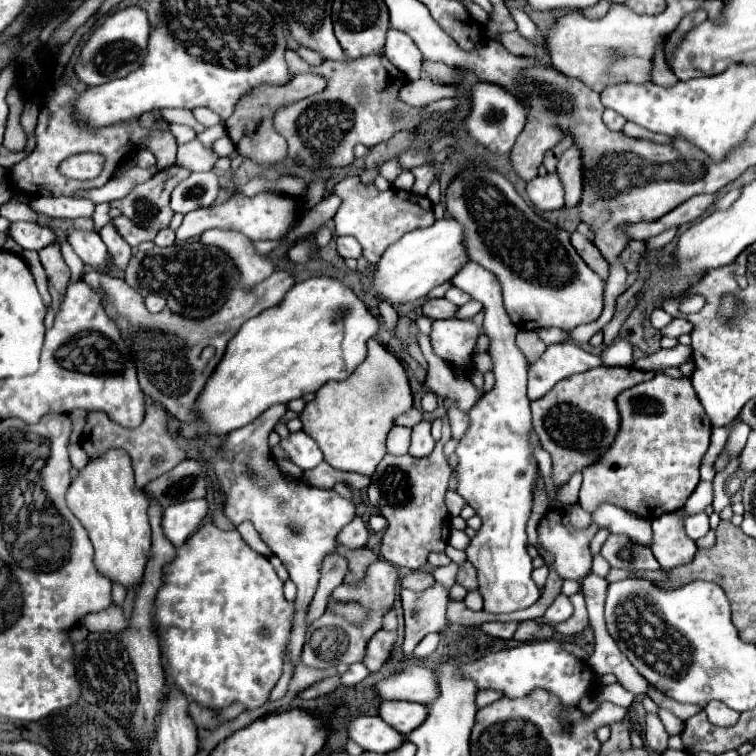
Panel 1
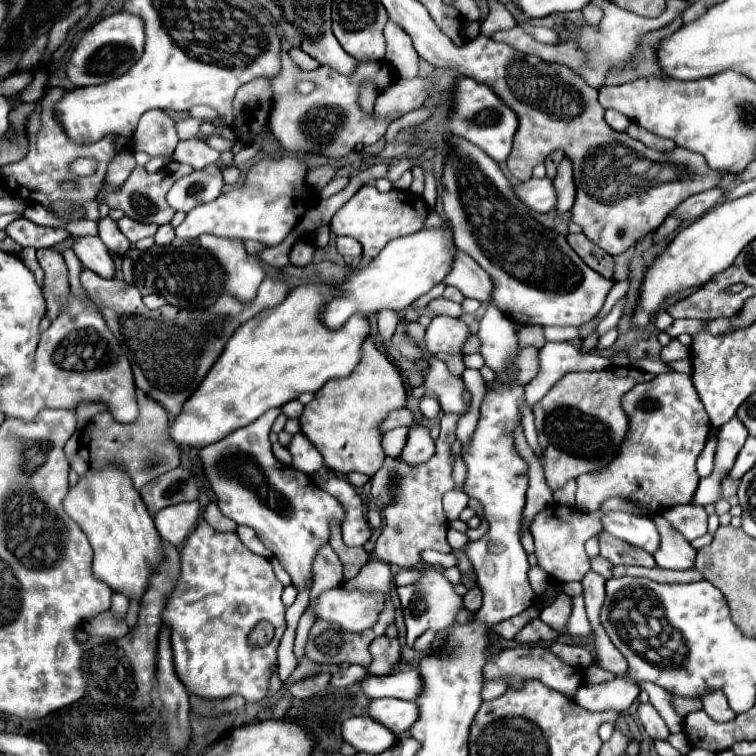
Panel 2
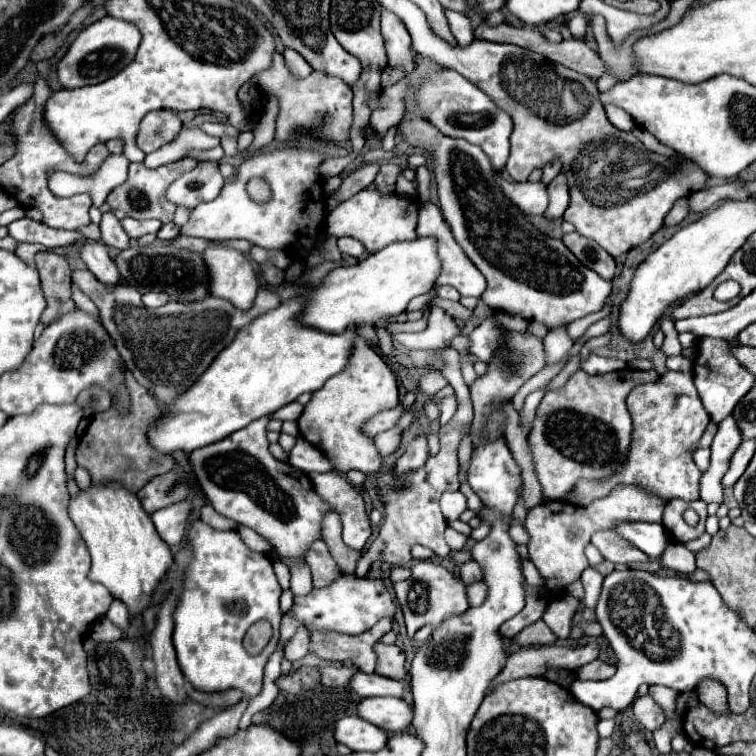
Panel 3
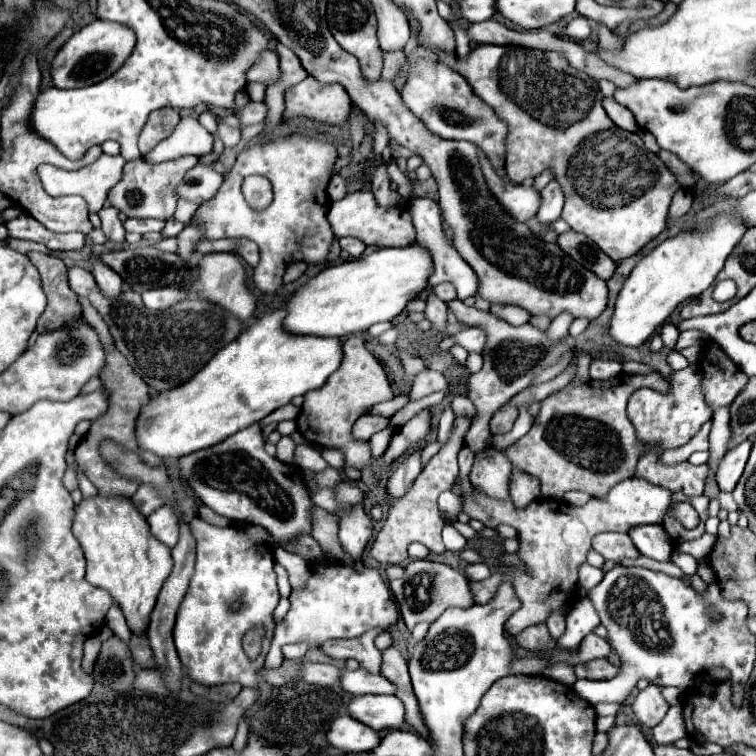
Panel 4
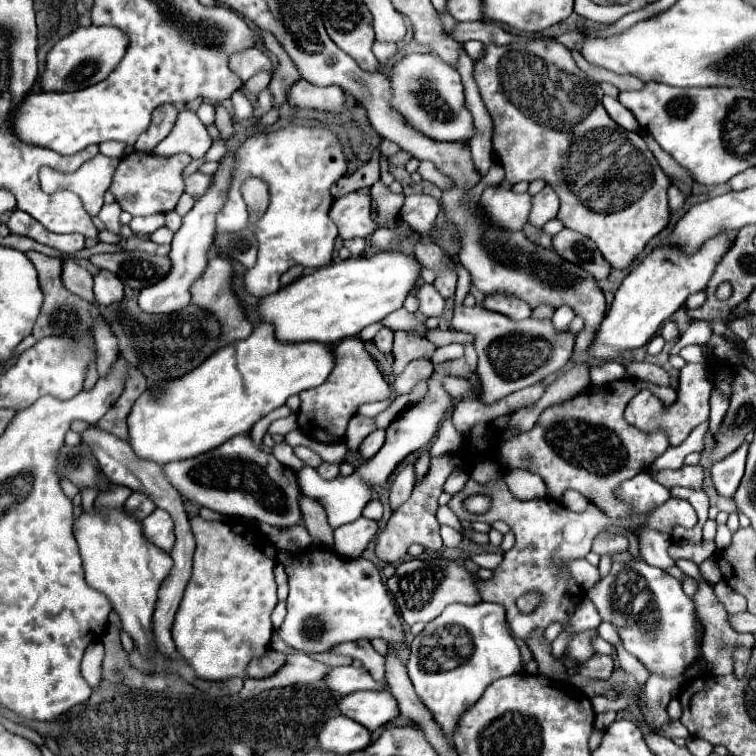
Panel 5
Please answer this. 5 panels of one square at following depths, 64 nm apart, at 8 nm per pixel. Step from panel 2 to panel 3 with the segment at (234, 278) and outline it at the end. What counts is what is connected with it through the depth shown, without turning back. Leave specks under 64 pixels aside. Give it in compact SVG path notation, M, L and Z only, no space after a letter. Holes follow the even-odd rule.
M210 242L204 250L204 260L210 270L210 294L230 300L240 310L252 308L260 286L252 260L220 242Z

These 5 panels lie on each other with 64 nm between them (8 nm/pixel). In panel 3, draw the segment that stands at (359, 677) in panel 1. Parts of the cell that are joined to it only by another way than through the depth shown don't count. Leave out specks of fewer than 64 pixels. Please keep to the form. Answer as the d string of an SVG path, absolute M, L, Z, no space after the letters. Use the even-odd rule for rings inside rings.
M332 666L322 668L322 684L324 686L332 686L332 688L346 686L356 672L358 672L356 666L350 666L350 668L346 668L346 666L340 666L340 668L332 668Z

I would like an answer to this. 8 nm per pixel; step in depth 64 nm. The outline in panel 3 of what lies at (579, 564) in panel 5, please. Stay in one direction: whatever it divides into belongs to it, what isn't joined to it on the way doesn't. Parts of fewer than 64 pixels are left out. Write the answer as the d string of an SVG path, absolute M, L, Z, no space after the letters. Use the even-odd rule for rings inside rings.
M586 568L584 574L582 574L582 584L584 584L584 606L588 610L596 610L596 604L598 604L598 598L600 598L600 590L602 590L602 582L604 582L604 576L600 572L596 572L594 568Z

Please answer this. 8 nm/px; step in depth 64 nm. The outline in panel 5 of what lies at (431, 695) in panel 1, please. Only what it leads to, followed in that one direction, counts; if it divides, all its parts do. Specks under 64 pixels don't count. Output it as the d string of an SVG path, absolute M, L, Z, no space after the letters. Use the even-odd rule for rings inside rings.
M354 666L330 668L328 680L324 682L328 684L328 688L340 692L342 696L358 690L388 690L388 684L376 682L364 668L354 668Z

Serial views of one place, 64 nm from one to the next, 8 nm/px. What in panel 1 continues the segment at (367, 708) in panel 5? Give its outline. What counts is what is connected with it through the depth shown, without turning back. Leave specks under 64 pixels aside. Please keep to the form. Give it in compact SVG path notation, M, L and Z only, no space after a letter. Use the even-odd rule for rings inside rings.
M382 702L380 718L384 718L400 734L410 734L428 716L428 708L418 702Z

